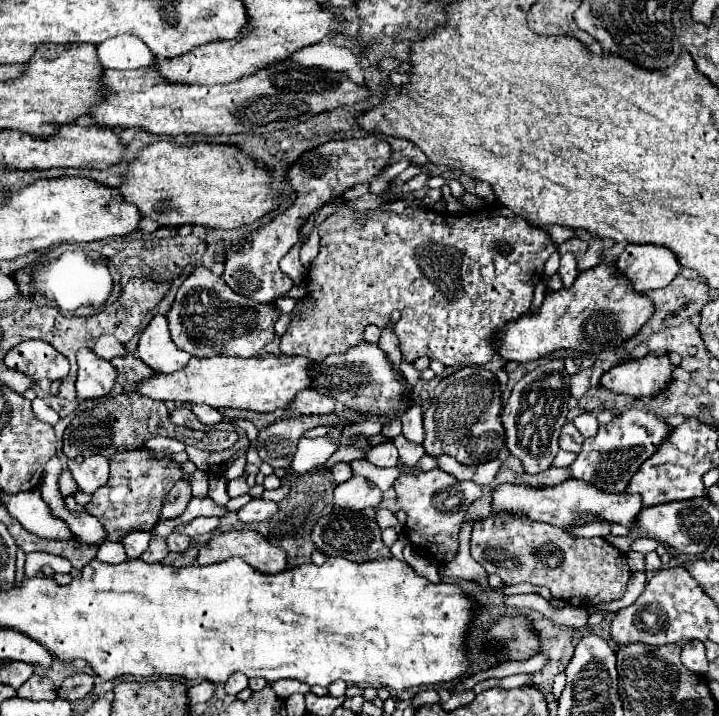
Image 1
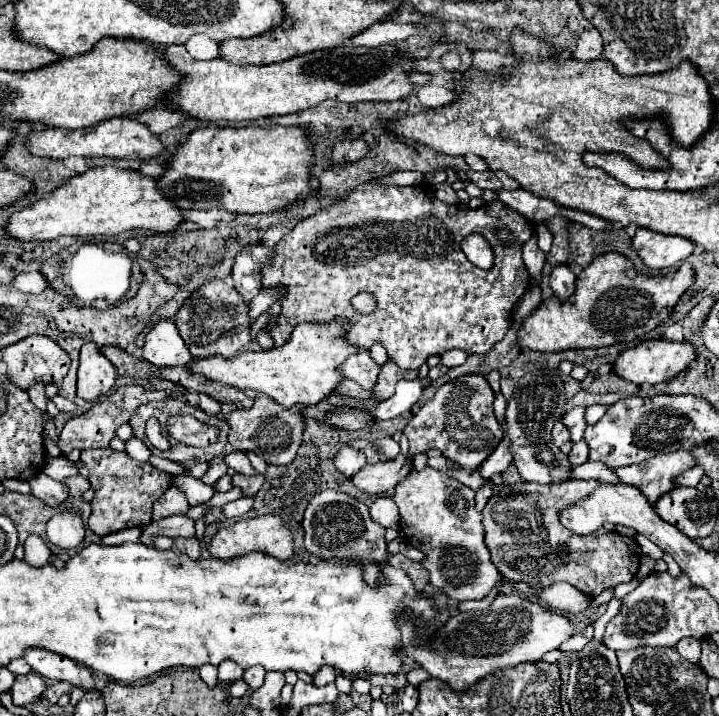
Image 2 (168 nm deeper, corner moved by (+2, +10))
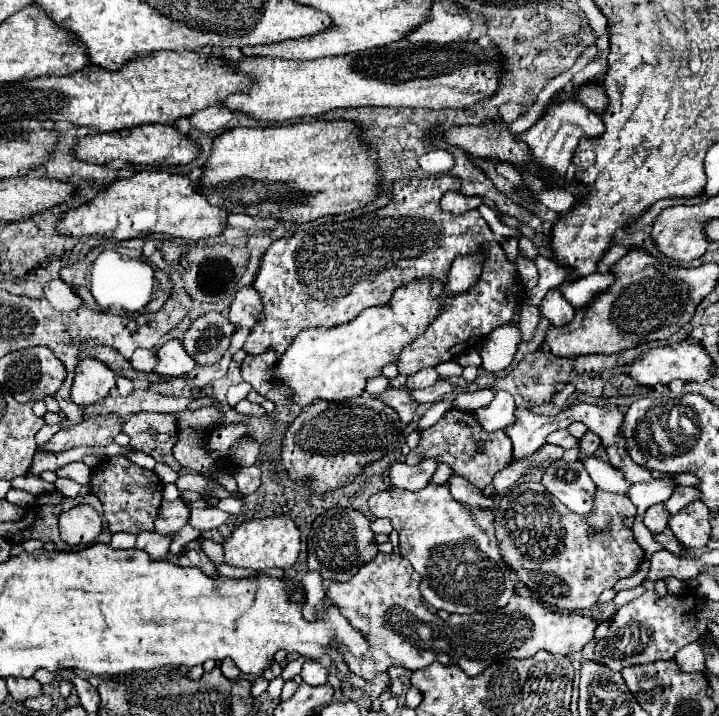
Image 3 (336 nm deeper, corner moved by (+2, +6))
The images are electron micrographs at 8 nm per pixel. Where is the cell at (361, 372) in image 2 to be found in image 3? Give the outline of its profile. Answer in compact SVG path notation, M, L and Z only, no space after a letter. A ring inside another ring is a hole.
M375 376L373 380L367 380L367 388L365 388L365 390L367 390L369 394L375 394L375 396L377 396L377 394L381 394L387 386L389 386L389 380L387 380L385 376Z

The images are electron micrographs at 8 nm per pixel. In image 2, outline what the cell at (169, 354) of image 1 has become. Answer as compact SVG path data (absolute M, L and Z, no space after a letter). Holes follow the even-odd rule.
M159 320L147 334L143 358L155 366L187 366L193 360L171 320Z

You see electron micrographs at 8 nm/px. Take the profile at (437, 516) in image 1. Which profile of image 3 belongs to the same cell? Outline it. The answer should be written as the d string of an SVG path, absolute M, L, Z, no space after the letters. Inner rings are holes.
M433 482L417 492L383 490L369 498L369 510L375 518L391 520L393 528L399 532L401 556L421 574L421 594L437 610L447 610L451 614L493 612L503 608L515 594L511 572L499 556L493 510L469 504L463 506L463 502L457 502L449 494L445 484Z

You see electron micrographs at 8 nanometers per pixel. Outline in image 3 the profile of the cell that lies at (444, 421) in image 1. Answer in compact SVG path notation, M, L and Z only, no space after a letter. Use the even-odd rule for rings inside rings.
M451 408L441 416L441 420L435 426L421 432L421 440L407 454L407 462L413 466L413 464L419 464L421 460L425 460L429 456L437 456L437 460L451 466L455 474L463 476L469 484L483 490L487 484L491 484L495 472L509 466L511 440L503 430L501 432L485 432L481 428L481 424L477 424L475 412Z

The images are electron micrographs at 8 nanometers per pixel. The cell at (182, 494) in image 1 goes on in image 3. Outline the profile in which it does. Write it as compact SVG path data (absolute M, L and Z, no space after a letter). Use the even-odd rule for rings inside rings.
M181 498L173 502L163 500L155 520L155 530L159 534L173 534L179 532L187 522L189 522L189 508Z

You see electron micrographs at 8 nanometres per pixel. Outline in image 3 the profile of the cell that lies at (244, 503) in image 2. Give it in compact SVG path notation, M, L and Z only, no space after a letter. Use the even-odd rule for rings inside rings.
M193 508L191 510L191 520L189 524L199 528L199 530L211 530L211 528L219 528L221 524L227 522L231 514L219 510L219 508Z

